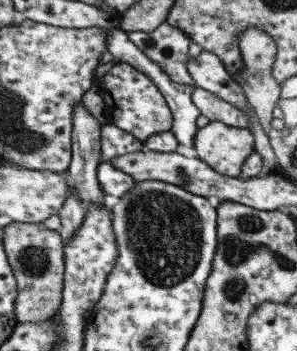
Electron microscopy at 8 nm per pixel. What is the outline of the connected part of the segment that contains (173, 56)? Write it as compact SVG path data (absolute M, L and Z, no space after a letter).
M164 22L152 31L131 31L127 32L127 36L150 61L159 65L160 71L165 73L170 81L195 89L196 85L187 69L190 39L183 31Z

